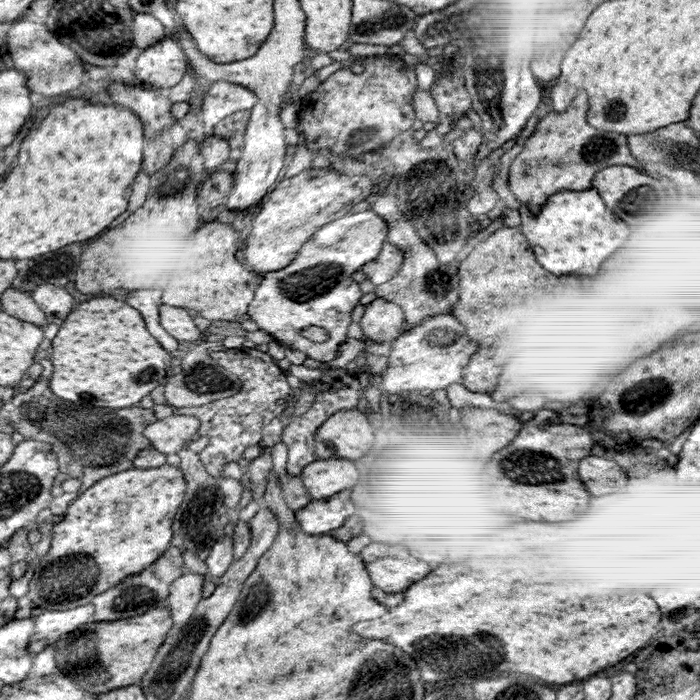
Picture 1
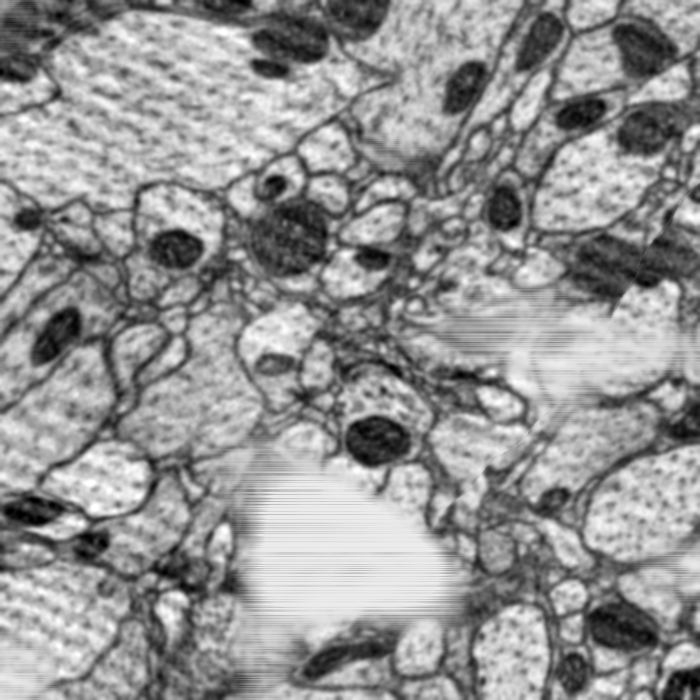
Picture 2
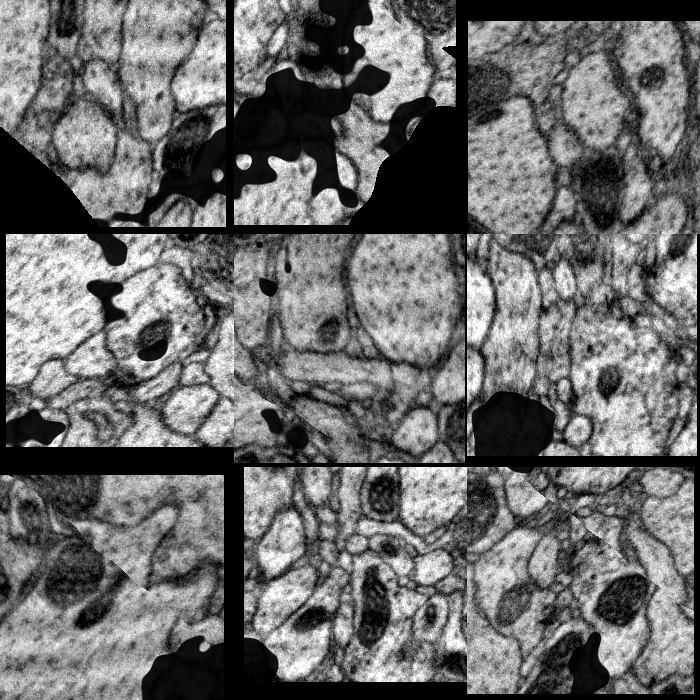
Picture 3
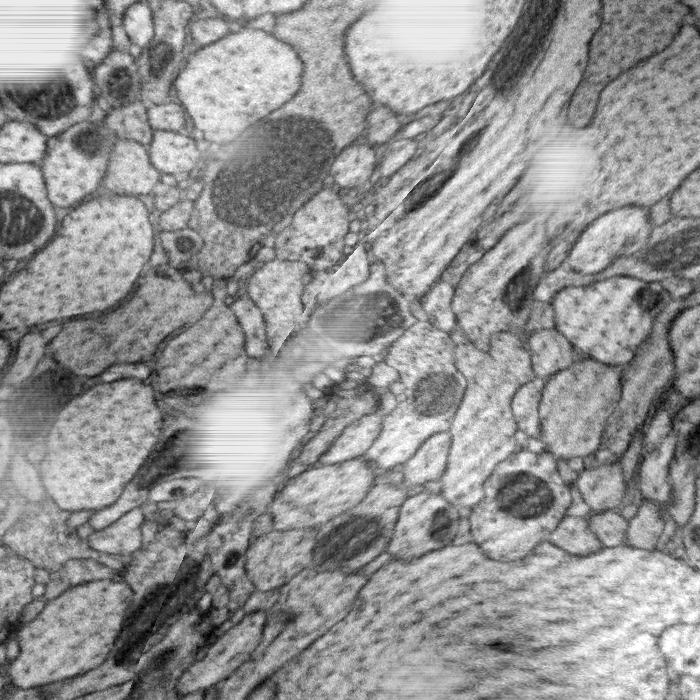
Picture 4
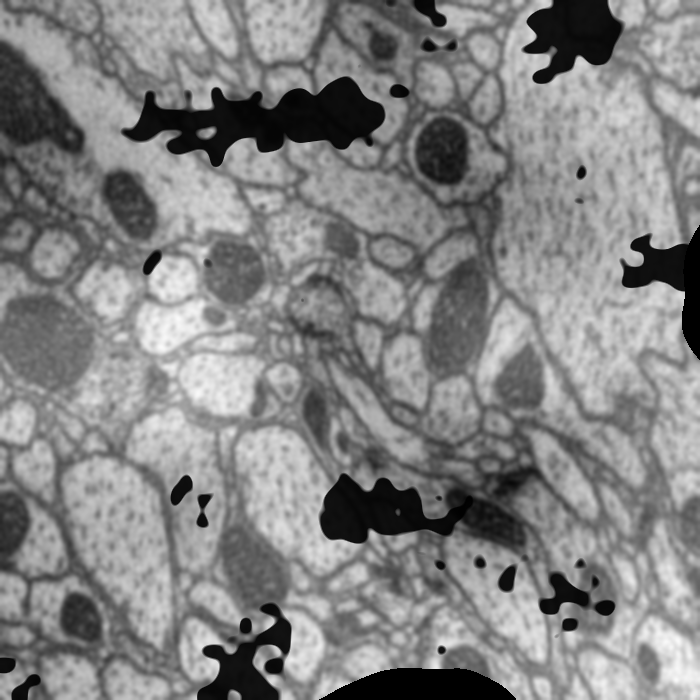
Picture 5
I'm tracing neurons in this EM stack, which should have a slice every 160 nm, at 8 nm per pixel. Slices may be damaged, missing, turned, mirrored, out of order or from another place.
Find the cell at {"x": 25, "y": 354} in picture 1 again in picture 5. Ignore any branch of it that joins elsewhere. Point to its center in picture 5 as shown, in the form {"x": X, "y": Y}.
{"x": 300, "y": 643}

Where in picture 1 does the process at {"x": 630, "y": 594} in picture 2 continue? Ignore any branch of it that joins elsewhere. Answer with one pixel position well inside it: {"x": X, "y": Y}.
{"x": 54, "y": 67}

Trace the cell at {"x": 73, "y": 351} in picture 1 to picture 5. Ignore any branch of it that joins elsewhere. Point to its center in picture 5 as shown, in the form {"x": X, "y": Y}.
{"x": 287, "y": 485}

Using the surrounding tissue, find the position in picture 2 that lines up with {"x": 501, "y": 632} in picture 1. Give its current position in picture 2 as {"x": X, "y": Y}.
{"x": 237, "y": 72}

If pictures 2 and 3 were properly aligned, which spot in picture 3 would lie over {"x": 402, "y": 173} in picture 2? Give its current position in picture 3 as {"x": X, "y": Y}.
{"x": 275, "y": 555}

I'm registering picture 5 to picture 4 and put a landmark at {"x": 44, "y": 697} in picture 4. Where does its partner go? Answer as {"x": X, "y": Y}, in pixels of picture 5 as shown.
{"x": 555, "y": 629}

